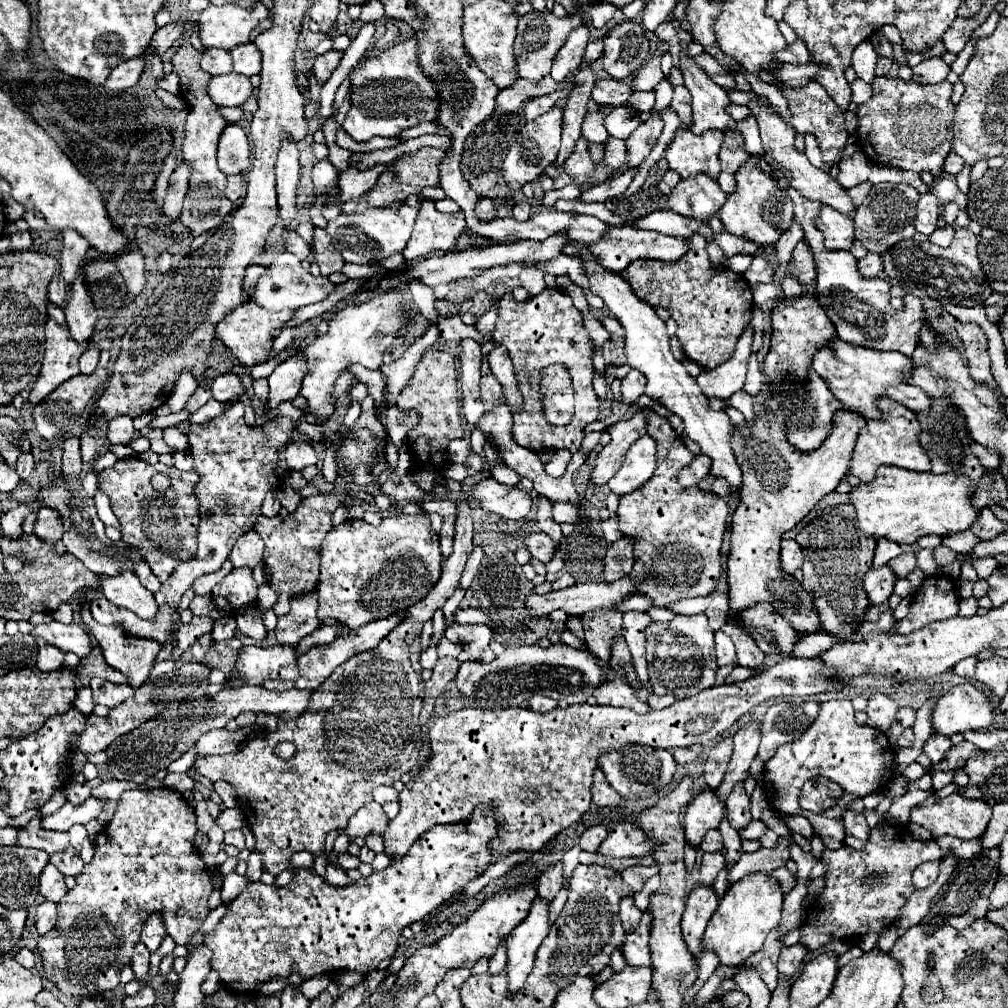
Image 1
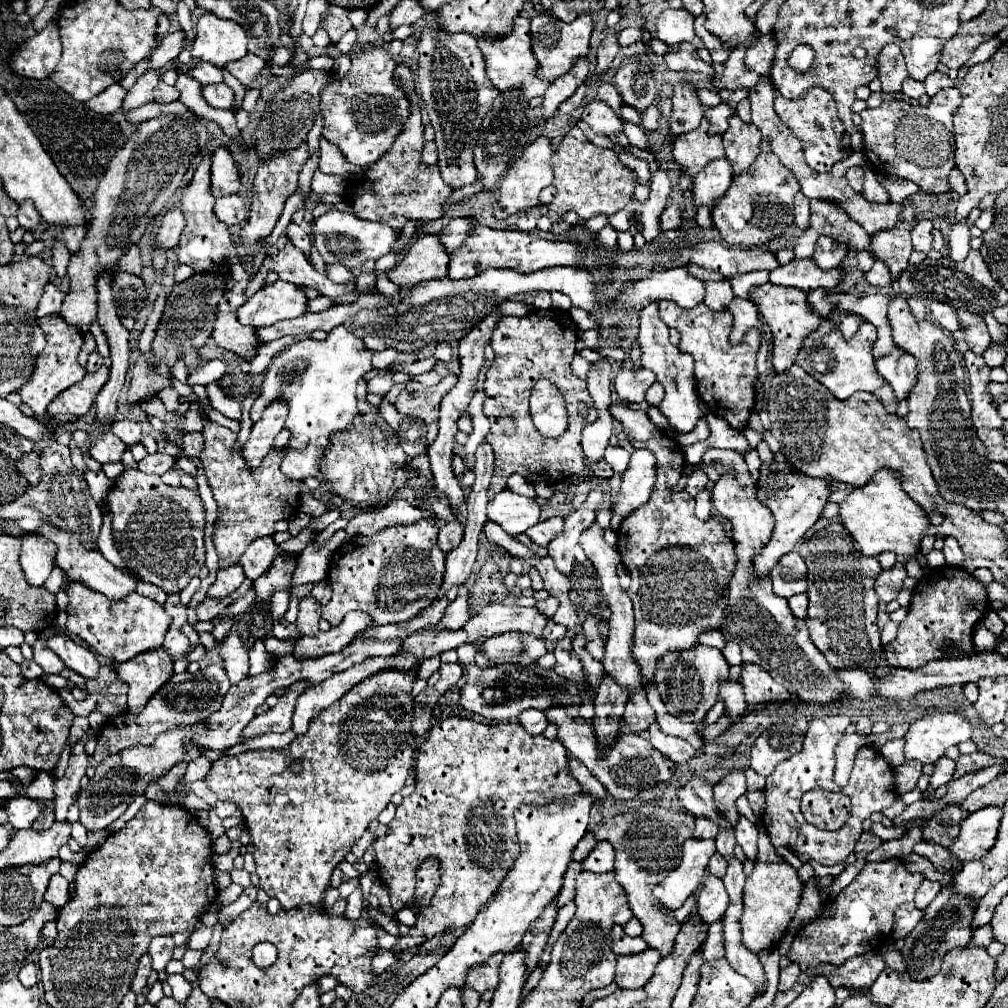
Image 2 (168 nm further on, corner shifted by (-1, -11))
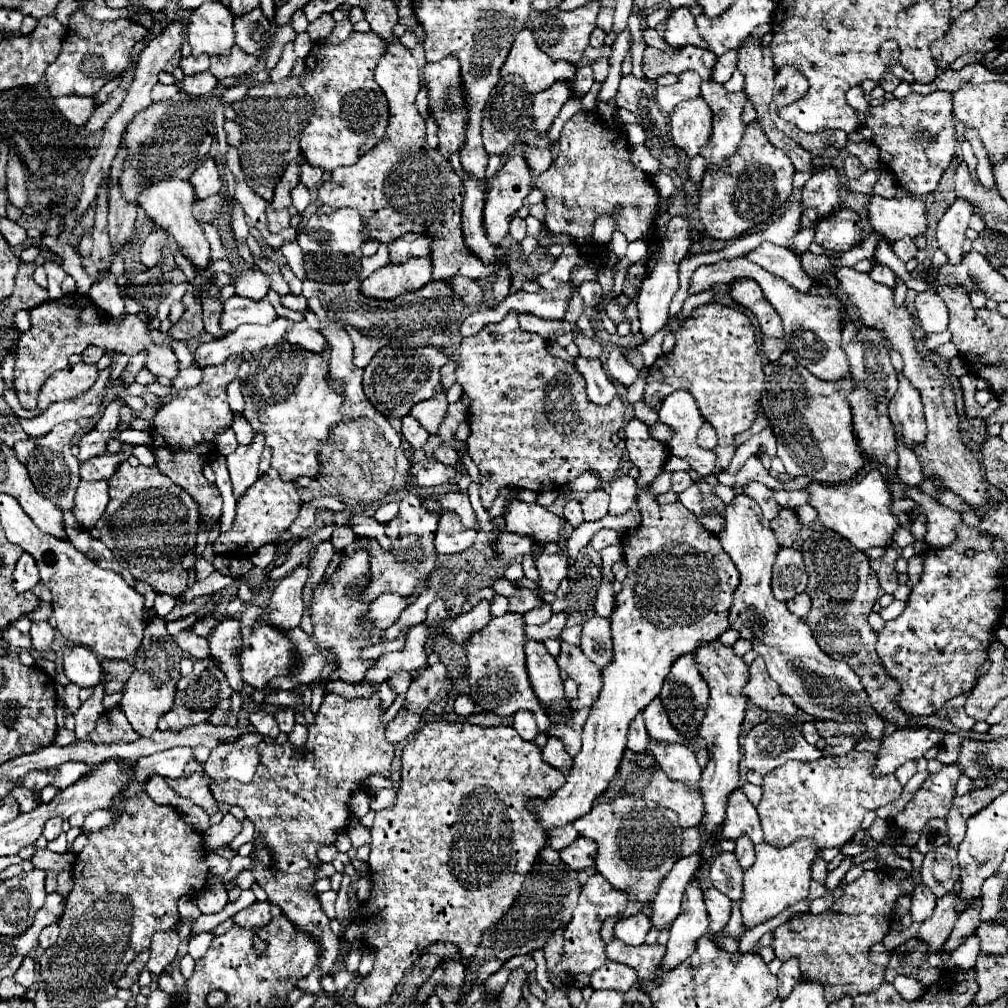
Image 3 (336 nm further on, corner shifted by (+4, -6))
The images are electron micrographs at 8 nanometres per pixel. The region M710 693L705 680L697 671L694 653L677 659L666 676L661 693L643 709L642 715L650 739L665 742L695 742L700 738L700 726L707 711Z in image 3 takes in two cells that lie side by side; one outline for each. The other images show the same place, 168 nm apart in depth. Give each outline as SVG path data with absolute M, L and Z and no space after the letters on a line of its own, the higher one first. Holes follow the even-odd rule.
M694 653L680 656L673 663L671 671L666 676L658 698L669 717L670 725L673 725L674 730L677 730L681 737L686 739L686 745L700 738L700 726L707 711L709 696L709 688L697 671Z
M654 698L642 711L646 730L650 739L665 742L686 743L673 725L670 725L669 717L665 713L659 698Z

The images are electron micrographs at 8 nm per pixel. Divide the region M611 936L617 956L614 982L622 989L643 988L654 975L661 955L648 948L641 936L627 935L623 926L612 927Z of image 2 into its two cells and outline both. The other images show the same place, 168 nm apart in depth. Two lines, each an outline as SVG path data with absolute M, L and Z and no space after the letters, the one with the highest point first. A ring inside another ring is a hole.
M615 925L615 927L612 927L611 936L616 956L640 953L648 949L648 944L641 936L627 935L623 926Z
M649 947L640 953L617 956L614 982L622 989L644 987L654 975L661 955Z

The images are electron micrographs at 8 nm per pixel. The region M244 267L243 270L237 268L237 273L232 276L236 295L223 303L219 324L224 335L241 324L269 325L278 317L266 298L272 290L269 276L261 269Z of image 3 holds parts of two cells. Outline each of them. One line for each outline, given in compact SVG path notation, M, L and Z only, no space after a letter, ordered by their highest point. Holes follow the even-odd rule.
M248 265L244 267L243 270L237 268L237 273L232 276L236 296L256 301L265 299L272 290L269 276L261 269L254 270Z
M234 295L223 303L219 324L222 333L226 335L241 324L269 325L277 317L274 307L267 298L256 301Z

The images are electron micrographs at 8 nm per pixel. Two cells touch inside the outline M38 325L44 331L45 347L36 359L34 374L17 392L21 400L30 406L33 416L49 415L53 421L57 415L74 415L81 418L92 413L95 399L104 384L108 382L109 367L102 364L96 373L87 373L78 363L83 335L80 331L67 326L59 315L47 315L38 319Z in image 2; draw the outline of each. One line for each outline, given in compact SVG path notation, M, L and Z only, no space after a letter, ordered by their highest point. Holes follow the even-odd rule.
M59 315L44 316L38 319L38 325L44 331L45 347L36 359L32 378L17 392L22 402L32 409L33 416L40 417L47 413L47 407L62 391L73 387L75 383L82 382L87 371L78 363L78 354L83 344L83 335L80 334L80 331L67 326L66 321L62 320Z
M102 364L96 373L87 373L82 382L62 391L47 407L47 415L53 421L57 415L74 415L81 418L92 413L95 399L104 384L108 382L109 367Z

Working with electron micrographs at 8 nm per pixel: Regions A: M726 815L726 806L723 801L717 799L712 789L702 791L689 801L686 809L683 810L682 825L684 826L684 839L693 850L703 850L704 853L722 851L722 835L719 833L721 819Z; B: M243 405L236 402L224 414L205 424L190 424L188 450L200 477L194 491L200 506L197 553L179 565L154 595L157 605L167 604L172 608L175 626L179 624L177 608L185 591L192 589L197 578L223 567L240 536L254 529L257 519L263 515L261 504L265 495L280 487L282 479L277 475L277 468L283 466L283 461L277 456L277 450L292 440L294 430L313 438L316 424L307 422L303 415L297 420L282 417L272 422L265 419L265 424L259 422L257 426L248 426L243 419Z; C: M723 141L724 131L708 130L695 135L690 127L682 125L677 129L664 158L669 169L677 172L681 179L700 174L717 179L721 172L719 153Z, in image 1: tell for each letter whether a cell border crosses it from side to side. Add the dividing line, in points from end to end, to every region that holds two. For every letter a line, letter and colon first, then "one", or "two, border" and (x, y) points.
A: two, border (717, 829), (710, 829), (703, 836), (700, 848)
B: one
C: one

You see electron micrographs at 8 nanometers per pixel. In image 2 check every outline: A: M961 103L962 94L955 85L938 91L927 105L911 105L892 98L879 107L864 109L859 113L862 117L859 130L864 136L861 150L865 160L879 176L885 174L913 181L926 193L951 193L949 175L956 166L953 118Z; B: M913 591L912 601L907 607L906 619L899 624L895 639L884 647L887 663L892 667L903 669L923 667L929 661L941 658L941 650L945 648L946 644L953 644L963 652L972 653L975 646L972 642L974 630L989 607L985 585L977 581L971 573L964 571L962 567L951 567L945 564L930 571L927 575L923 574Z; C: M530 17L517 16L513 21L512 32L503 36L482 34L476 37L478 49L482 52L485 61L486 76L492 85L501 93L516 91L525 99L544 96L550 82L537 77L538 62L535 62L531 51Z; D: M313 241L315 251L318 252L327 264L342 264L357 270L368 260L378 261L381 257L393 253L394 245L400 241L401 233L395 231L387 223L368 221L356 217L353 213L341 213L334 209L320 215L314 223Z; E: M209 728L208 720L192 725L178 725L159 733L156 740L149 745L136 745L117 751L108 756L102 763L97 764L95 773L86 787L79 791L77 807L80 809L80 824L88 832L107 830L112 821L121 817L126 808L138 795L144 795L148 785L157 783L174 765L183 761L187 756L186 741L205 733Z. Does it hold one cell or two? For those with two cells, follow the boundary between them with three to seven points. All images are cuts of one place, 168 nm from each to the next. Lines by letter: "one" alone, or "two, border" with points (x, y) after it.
A: one
B: one
C: one
D: one
E: one

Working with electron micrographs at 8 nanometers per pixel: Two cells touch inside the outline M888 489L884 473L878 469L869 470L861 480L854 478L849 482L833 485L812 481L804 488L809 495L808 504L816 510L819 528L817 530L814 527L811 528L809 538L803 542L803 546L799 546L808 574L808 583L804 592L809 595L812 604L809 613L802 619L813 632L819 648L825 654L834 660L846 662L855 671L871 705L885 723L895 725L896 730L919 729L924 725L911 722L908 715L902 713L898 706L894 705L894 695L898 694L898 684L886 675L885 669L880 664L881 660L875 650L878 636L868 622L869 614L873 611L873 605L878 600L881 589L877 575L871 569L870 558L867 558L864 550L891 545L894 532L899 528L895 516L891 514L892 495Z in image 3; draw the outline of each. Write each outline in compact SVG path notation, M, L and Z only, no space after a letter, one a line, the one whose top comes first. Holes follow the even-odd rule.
M869 470L863 478L854 478L846 483L829 485L812 481L804 488L809 495L809 503L816 510L818 523L846 538L856 550L872 547L886 547L893 542L894 532L899 524L891 514L892 495L888 492L885 475L880 470Z
M819 524L817 530L813 527L809 531L811 531L809 538L803 542L803 546L799 546L805 570L808 574L808 583L804 592L809 595L812 604L809 613L802 618L803 622L809 626L819 648L825 654L829 655L830 658L834 658L834 660L846 662L855 671L861 684L863 684L863 688L865 688L865 693L867 693L871 705L885 723L895 725L896 730L924 727L923 724L911 722L908 715L902 713L898 709L898 706L894 705L894 695L898 694L898 684L886 675L886 671L883 669L882 664L880 664L881 660L875 650L875 643L878 636L875 630L871 628L871 625L869 625L868 617L871 611L873 611L875 601L878 600L881 594L881 589L877 575L871 569L870 558L867 558L864 551L854 549L846 541L846 538L841 537L841 534L836 534L831 530L825 529L823 525Z

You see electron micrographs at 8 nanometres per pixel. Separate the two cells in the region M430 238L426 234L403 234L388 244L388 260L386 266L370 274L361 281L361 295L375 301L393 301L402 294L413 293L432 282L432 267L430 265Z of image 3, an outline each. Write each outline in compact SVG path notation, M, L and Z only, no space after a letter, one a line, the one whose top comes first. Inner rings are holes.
M403 234L388 244L388 260L391 264L405 264L411 258L428 256L430 252L430 238L426 234Z
M428 256L411 258L405 264L387 263L361 281L361 295L375 301L393 301L432 282Z

